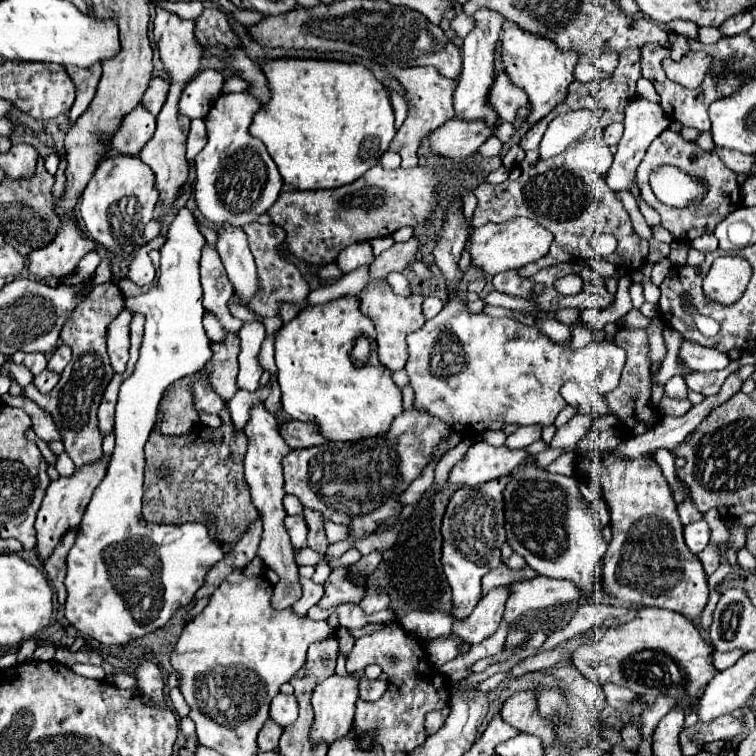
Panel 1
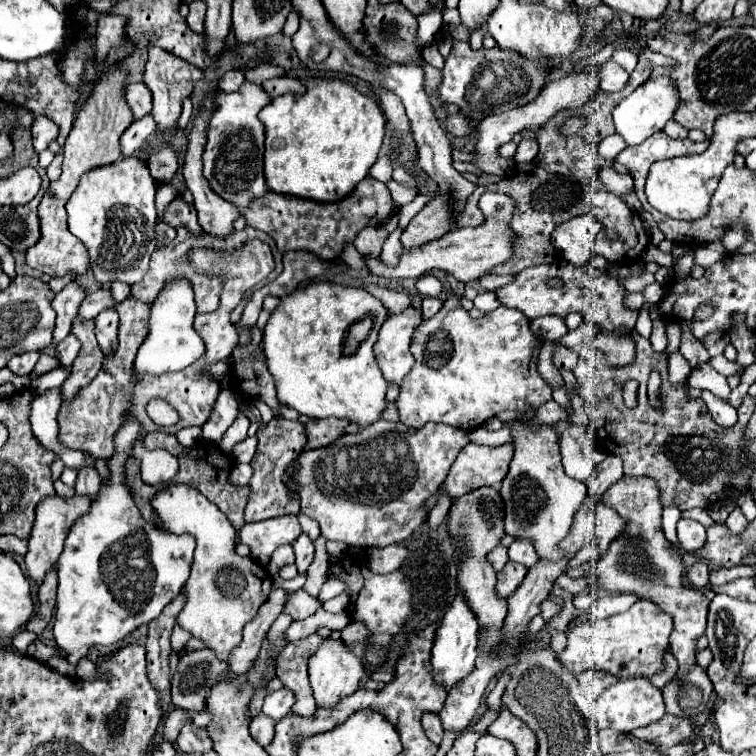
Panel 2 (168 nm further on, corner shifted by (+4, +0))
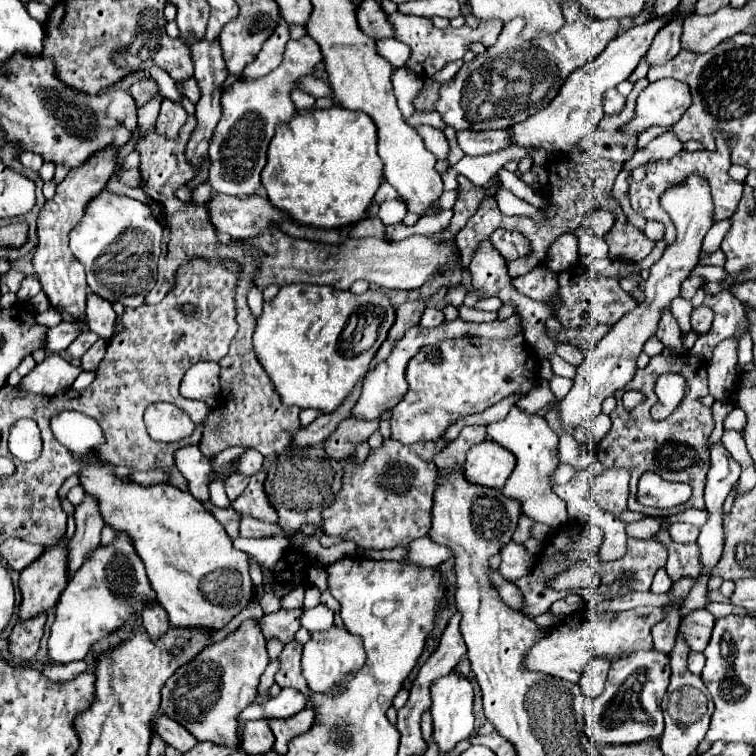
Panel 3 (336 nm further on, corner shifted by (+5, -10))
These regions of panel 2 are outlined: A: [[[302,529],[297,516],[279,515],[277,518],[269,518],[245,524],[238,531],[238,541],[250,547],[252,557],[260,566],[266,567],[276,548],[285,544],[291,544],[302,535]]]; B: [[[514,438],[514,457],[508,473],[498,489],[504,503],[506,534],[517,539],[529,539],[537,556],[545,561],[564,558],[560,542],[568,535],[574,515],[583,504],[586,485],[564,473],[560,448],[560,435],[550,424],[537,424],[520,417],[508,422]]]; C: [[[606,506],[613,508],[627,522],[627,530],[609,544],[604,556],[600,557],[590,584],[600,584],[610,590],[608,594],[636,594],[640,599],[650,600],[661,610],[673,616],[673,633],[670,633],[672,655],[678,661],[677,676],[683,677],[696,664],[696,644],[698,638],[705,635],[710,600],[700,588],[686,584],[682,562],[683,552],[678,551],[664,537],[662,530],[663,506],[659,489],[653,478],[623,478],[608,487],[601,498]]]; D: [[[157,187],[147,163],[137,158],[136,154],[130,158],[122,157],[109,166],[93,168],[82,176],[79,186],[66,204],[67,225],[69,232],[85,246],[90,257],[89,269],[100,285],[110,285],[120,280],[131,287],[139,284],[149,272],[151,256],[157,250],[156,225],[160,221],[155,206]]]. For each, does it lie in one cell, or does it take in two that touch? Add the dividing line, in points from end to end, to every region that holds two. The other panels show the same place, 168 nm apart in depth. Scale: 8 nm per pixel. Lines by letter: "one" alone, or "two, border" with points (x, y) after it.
A: one
B: one
C: one
D: one

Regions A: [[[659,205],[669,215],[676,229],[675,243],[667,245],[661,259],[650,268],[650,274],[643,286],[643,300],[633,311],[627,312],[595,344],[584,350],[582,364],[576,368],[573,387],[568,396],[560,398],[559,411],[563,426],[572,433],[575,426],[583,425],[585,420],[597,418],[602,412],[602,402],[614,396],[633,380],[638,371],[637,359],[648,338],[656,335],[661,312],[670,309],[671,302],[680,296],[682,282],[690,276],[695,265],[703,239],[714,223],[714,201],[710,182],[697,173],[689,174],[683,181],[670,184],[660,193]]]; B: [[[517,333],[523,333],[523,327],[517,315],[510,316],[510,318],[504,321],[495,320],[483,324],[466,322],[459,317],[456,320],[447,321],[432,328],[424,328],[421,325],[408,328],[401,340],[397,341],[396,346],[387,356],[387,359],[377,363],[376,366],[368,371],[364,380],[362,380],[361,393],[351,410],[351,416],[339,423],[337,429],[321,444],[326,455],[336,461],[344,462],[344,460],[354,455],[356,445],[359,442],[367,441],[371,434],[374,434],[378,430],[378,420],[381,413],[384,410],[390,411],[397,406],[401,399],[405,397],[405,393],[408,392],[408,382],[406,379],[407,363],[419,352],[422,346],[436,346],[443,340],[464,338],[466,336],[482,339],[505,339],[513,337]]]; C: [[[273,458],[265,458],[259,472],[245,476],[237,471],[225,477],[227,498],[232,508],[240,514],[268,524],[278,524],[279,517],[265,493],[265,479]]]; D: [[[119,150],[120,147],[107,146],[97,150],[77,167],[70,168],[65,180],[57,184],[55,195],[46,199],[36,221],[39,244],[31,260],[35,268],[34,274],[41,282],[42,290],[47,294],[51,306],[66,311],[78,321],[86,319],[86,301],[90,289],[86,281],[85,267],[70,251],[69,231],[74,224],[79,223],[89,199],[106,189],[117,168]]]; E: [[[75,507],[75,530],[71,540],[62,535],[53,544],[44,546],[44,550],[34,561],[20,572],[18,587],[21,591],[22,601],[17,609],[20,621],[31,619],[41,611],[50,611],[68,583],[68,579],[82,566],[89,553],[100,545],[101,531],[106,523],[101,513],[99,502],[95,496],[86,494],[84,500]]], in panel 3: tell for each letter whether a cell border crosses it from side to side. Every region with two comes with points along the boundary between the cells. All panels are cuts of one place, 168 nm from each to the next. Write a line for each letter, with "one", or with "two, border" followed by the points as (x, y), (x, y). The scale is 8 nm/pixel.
A: one
B: two, border (351, 416), (359, 419), (377, 420)
C: two, border (250, 477), (244, 490), (230, 503)
D: one
E: two, border (70, 540), (68, 542), (67, 554), (67, 575), (69, 577)

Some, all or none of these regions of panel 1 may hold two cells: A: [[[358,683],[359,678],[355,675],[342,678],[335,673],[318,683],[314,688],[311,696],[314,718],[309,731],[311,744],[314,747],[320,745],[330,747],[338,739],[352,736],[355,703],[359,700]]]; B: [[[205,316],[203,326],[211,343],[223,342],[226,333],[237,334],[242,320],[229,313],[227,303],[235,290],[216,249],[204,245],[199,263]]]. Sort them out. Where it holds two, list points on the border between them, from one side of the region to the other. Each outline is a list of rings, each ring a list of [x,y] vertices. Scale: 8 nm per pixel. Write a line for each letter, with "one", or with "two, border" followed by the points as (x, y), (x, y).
A: one
B: two, border (205, 311), (211, 311), (227, 332)

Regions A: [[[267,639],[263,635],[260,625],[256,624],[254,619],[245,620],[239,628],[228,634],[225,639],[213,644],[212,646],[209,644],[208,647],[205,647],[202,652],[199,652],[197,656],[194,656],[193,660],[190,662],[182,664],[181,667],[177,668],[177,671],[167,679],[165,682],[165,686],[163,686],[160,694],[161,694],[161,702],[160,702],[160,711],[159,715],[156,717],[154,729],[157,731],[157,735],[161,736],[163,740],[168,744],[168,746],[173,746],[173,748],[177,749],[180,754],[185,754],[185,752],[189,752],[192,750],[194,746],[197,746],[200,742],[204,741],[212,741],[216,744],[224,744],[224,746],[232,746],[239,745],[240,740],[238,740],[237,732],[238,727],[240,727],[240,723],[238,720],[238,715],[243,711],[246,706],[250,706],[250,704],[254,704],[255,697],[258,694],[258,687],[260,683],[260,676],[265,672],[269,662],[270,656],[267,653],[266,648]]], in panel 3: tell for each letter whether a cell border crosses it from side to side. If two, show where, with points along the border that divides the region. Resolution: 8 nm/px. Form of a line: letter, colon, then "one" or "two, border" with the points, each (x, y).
A: two, border (159, 714), (164, 713), (169, 718), (180, 723), (199, 742)

